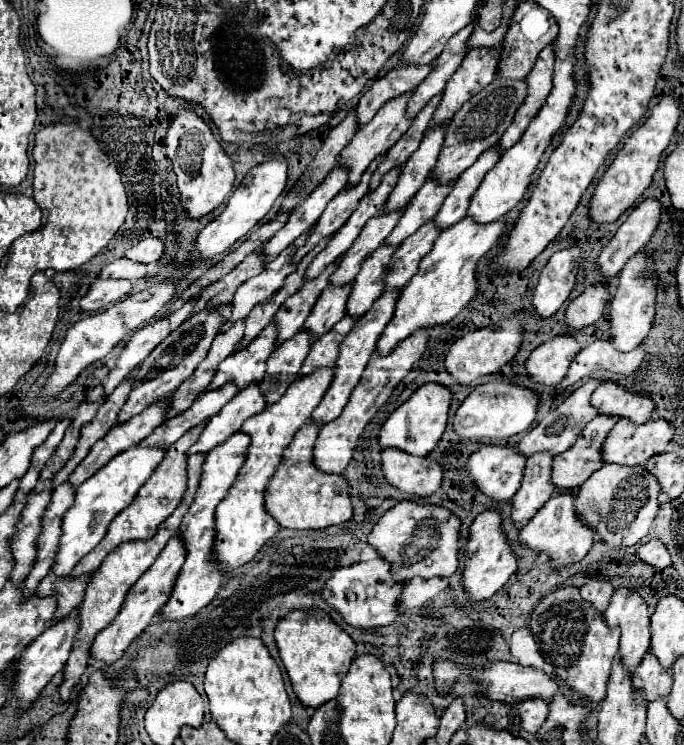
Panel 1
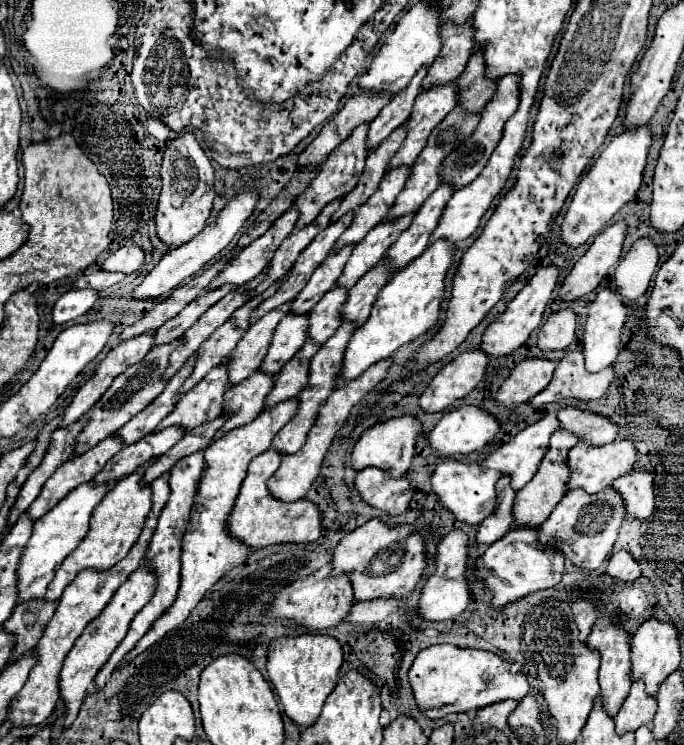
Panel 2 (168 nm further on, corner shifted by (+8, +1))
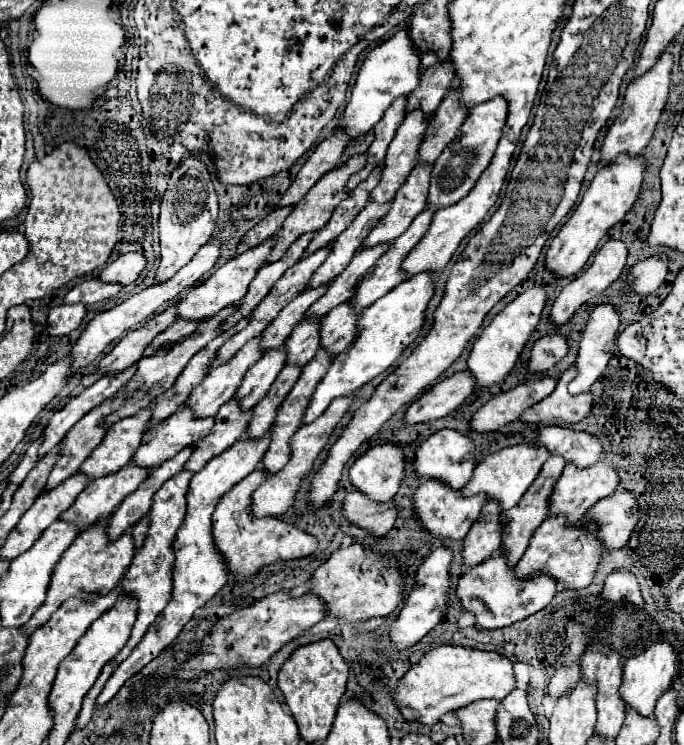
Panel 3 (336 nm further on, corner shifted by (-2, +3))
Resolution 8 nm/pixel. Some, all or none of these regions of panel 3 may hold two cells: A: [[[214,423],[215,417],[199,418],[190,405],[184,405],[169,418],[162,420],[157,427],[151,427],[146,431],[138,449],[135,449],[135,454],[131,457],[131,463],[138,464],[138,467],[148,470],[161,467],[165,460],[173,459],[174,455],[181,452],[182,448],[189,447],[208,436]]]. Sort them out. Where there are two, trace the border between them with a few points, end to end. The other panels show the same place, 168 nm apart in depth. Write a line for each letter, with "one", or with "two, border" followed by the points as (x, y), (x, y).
A: one

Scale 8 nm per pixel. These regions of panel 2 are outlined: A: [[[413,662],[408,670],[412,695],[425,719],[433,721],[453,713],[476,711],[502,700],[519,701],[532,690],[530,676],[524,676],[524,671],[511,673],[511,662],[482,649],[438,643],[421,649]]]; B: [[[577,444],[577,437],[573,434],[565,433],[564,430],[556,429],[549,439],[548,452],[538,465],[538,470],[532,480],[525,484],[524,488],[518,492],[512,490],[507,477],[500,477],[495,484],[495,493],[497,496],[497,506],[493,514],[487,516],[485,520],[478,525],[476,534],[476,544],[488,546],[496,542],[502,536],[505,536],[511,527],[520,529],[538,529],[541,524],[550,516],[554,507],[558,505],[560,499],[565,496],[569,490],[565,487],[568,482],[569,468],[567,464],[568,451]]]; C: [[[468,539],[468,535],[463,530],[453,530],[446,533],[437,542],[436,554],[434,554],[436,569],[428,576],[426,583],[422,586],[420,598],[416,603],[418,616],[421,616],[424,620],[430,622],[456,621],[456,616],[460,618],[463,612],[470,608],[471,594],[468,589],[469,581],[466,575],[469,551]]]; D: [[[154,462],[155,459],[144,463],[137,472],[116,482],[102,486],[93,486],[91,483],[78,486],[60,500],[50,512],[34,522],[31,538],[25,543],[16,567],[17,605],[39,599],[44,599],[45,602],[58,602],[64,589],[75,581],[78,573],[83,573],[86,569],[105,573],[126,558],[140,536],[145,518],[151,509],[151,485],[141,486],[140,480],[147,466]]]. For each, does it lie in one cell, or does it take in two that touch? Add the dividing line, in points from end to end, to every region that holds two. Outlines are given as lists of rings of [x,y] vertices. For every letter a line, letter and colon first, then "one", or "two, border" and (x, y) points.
A: one
B: two, border (516, 492), (511, 505), (513, 526)
C: one
D: two, border (116, 482), (92, 510), (87, 531), (60, 562), (47, 584), (43, 598)

